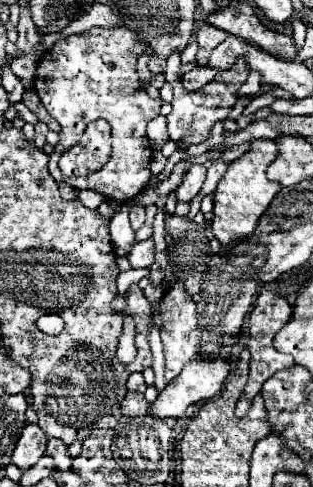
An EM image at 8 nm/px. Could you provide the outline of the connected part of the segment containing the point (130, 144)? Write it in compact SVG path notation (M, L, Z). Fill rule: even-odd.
M91 27L79 35L69 35L55 41L55 45L43 53L37 63L41 77L33 81L33 87L47 109L47 113L61 125L61 143L49 155L49 173L59 183L65 181L75 189L91 189L107 199L131 201L135 199L149 183L151 171L151 143L147 137L147 123L159 115L163 105L161 99L151 99L139 81L137 59L147 53L149 47L139 41L137 33L119 27ZM107 117L113 135L113 155L109 163L87 177L67 177L59 171L59 157L79 143L85 127L91 121Z

